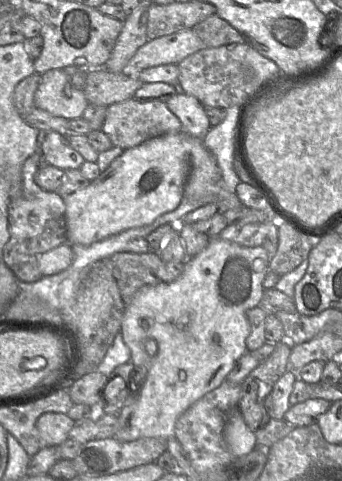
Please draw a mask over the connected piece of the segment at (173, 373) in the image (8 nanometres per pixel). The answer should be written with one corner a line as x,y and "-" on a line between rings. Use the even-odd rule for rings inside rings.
220,237
209,239
207,247
194,257
188,257
185,261
185,268
181,276
173,282
162,282
157,285
148,285
138,290
132,301
127,305
125,316
122,322
121,332
125,344
131,351
131,362
133,364
133,382
134,395
129,398
129,402
118,414
118,429
114,434
114,438
121,442
130,442
140,438
161,438
167,439
175,436
175,424
177,419
195,402
201,399
208,392
219,387
225,380
229,372
232,370
235,362
246,352
246,339
250,334
250,324
247,319
247,311
258,306
264,287
262,285
263,278
269,271
270,258
264,247
245,247
239,244
224,240
-
261,259
263,268
254,268
254,260

